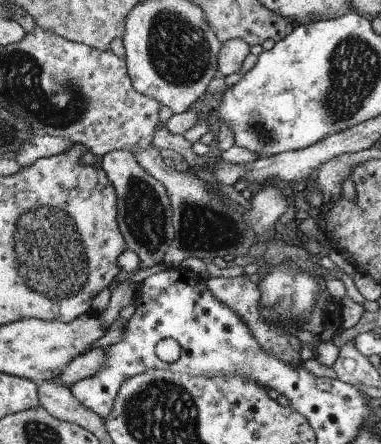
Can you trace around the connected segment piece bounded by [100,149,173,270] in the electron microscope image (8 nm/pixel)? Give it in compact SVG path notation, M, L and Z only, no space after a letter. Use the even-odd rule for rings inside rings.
M115 149L106 152L100 166L115 190L118 229L127 249L135 252L140 260L137 269L160 264L173 237L172 210L165 187L149 176L127 150Z

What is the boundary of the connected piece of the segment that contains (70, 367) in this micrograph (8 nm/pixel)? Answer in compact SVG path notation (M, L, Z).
M99 346L73 358L56 381L68 388L74 382L93 376L101 366L105 366L103 356L105 356L105 348Z

